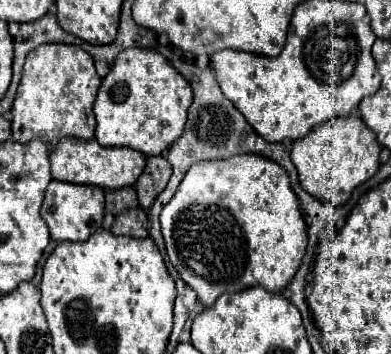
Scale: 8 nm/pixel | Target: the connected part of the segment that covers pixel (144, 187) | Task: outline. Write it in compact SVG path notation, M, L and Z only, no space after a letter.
M161 155L147 157L147 165L135 183L135 189L139 195L139 205L143 209L151 207L157 193L165 189L169 177L171 177L171 165L167 159L163 159Z

